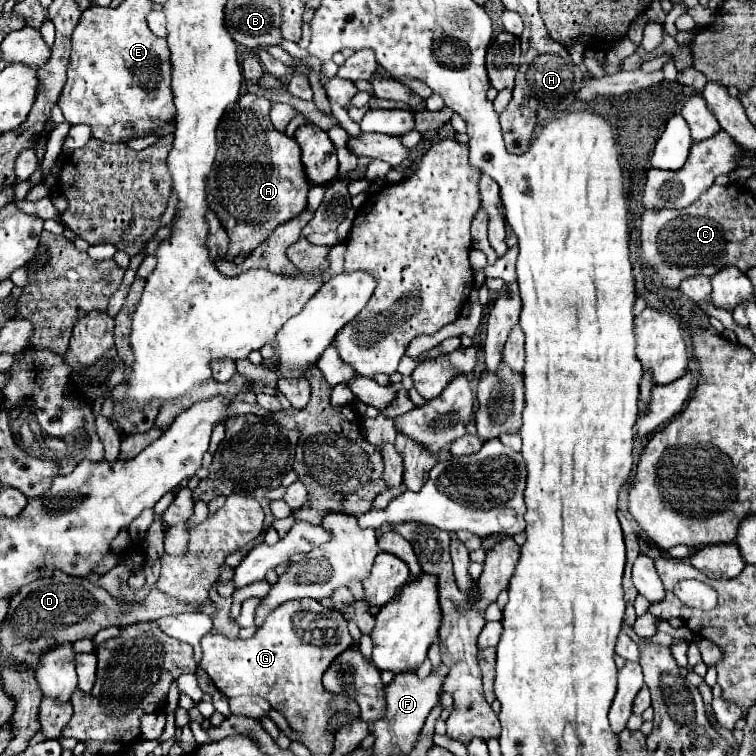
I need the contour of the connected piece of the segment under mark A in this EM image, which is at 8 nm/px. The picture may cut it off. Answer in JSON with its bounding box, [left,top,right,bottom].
[207,93,311,259]

